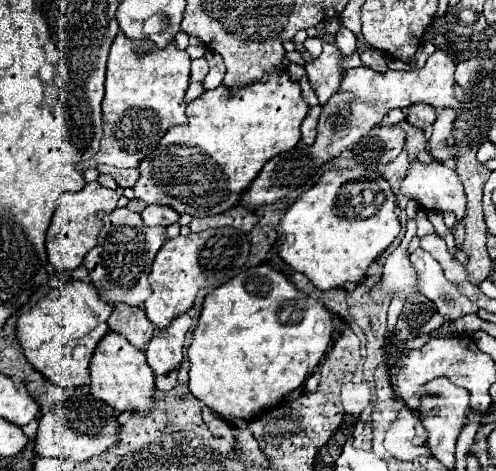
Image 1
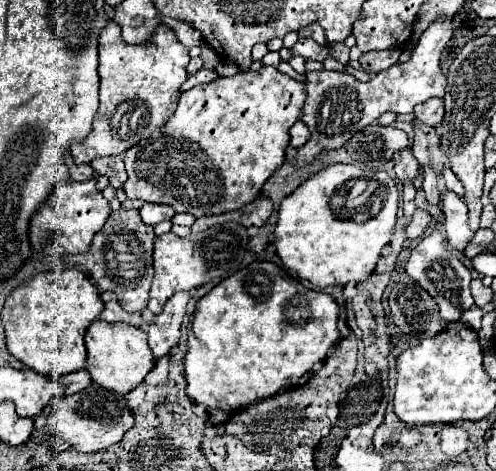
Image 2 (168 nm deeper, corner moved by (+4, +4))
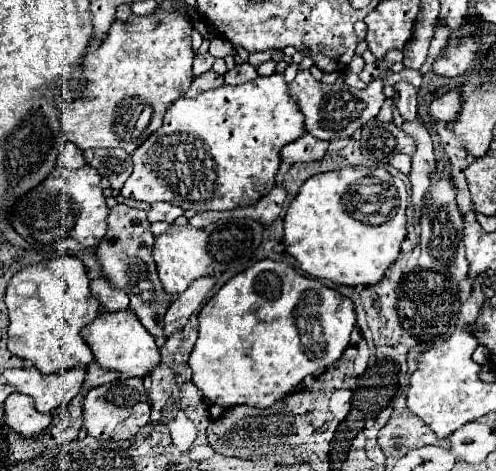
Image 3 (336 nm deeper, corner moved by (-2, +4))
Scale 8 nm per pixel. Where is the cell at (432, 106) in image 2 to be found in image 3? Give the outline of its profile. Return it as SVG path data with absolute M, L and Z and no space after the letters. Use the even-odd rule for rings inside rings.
M453 88L449 92L445 92L443 96L435 98L429 106L429 116L437 122L453 122L457 118L457 112L461 110L461 96L459 96L459 90Z

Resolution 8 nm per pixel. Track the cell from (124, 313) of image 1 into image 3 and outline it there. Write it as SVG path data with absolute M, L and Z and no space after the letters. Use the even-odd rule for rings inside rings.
M105 278L93 280L91 282L91 292L93 296L101 302L101 306L107 312L123 312L129 308L129 298L123 290L115 290L109 286L109 282Z

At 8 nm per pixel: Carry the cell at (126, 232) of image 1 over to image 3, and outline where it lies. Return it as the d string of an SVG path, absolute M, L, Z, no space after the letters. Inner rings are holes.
M117 204L115 208L111 208L107 222L109 230L95 250L95 258L101 264L103 276L113 288L127 292L131 300L131 310L135 312L139 322L149 330L149 334L159 338L163 336L163 316L171 304L171 296L165 294L151 258L155 238L151 232L151 224L147 222L147 212Z

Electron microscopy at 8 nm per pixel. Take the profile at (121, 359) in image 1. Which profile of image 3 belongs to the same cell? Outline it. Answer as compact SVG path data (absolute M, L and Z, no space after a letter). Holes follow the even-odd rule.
M131 310L99 314L91 324L83 328L83 338L101 368L109 372L119 372L125 378L143 378L151 374L161 362L157 340L141 326Z

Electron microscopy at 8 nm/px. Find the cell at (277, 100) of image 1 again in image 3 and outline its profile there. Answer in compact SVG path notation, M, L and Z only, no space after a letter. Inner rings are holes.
M283 74L257 76L245 84L219 86L195 98L179 98L167 110L163 126L153 132L133 154L133 174L127 178L121 194L141 202L169 202L183 210L233 210L255 204L273 186L281 164L281 148L297 140L303 132L303 112L291 98Z

